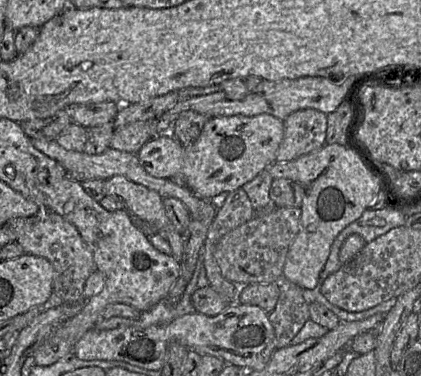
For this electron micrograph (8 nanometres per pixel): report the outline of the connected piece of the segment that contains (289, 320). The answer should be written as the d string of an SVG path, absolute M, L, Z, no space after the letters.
M280 276L275 282L279 298L275 309L268 314L274 328L277 349L289 346L305 323L310 320L310 305L305 301L304 289Z

